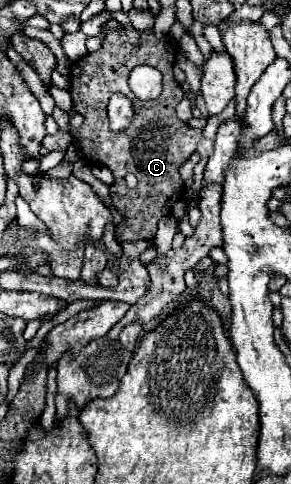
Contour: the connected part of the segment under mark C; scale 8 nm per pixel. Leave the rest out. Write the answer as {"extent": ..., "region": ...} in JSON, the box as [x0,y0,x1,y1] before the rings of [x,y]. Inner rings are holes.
{"extent":[70,29,202,243],"region":[[[124,29],[108,31],[102,47],[96,53],[86,53],[70,67],[70,95],[74,99],[74,111],[84,117],[84,125],[80,129],[82,153],[90,163],[106,165],[114,175],[114,183],[110,187],[112,203],[124,215],[124,221],[116,227],[114,233],[118,243],[154,239],[156,223],[172,211],[172,205],[180,197],[184,181],[178,169],[196,151],[196,145],[202,139],[200,129],[192,129],[176,117],[174,107],[182,101],[184,91],[172,75],[174,47],[166,39],[156,39],[152,31],[142,33],[140,39],[142,45],[132,47]],[[160,61],[164,75],[162,95],[154,101],[140,101],[128,87],[128,75],[136,65],[160,67]],[[114,91],[128,95],[136,109],[136,117],[124,133],[112,133],[108,129],[106,105]],[[130,175],[136,177],[136,183],[126,181]]]}

